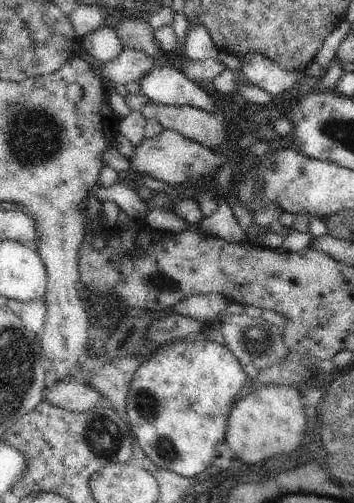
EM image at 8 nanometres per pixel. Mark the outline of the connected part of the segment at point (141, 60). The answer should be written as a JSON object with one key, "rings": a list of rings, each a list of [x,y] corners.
{"rings":[[[123,49],[119,56],[103,63],[103,66],[92,66],[92,71],[102,79],[105,84],[129,84],[138,82],[144,74],[155,66],[153,59],[145,52],[135,49]]]}

